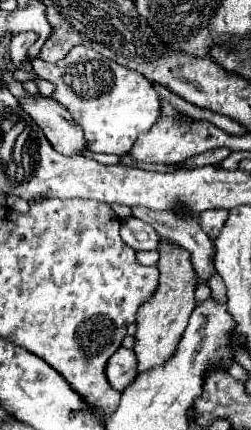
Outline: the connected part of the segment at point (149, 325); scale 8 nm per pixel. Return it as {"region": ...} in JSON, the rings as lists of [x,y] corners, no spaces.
{"region":[[[162,239],[158,245],[158,253],[160,253],[160,261],[158,261],[158,271],[160,271],[160,283],[156,293],[146,301],[146,305],[140,305],[138,313],[136,313],[136,357],[138,357],[138,371],[146,371],[154,365],[164,363],[166,359],[172,357],[186,325],[188,325],[188,317],[196,307],[194,301],[194,289],[198,285],[198,273],[194,273],[192,261],[190,261],[190,253],[186,249],[182,249],[180,245]]]}

